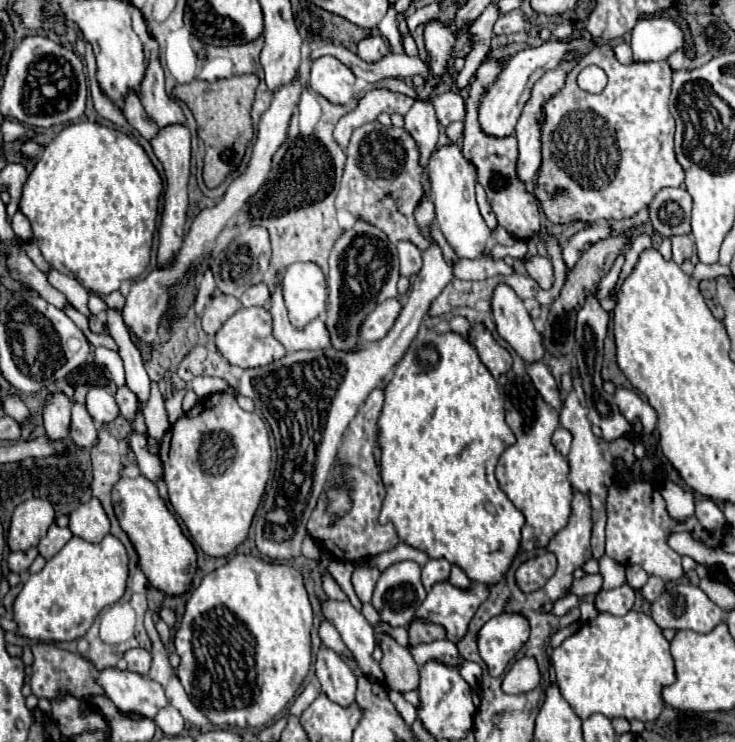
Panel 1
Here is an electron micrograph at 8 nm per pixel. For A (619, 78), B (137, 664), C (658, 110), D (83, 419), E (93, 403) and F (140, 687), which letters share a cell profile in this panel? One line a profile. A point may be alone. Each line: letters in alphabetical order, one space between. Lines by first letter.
A C
B
D
E
F

